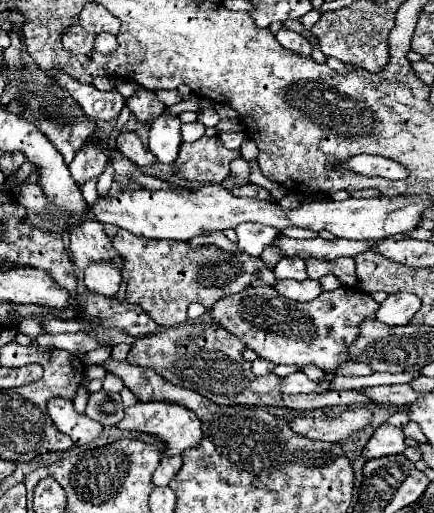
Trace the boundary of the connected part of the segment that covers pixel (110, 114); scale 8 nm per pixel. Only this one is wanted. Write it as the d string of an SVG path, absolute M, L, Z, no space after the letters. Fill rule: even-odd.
M47 72L47 76L87 112L93 120L113 120L119 116L123 108L123 96L117 90L103 92L97 90L93 84L83 84L73 80L73 76L67 76L65 72Z

